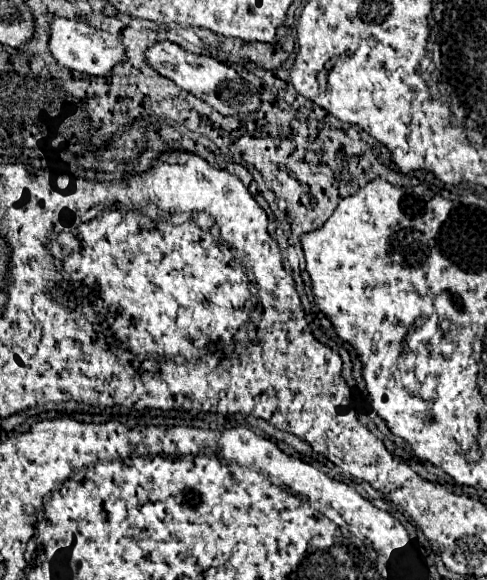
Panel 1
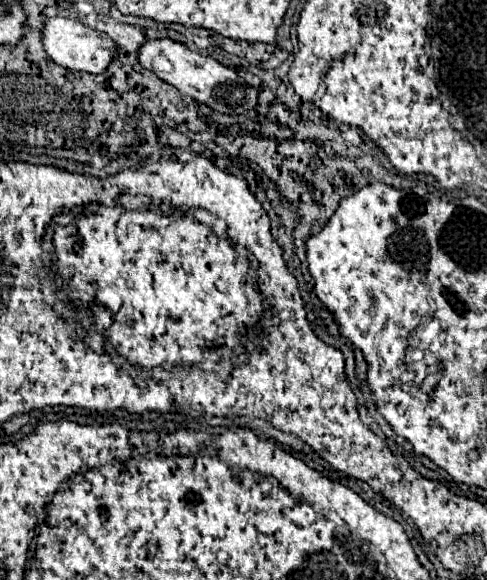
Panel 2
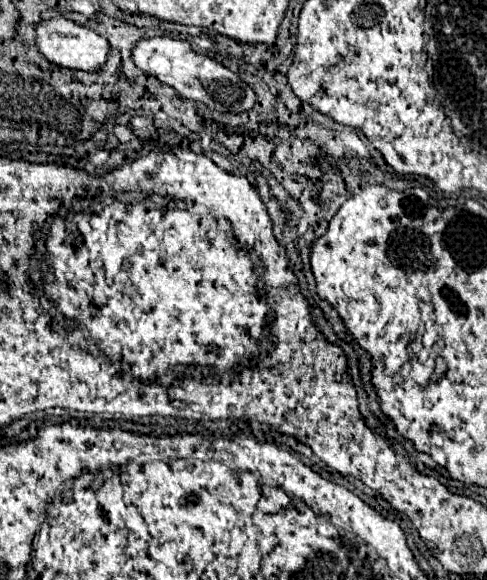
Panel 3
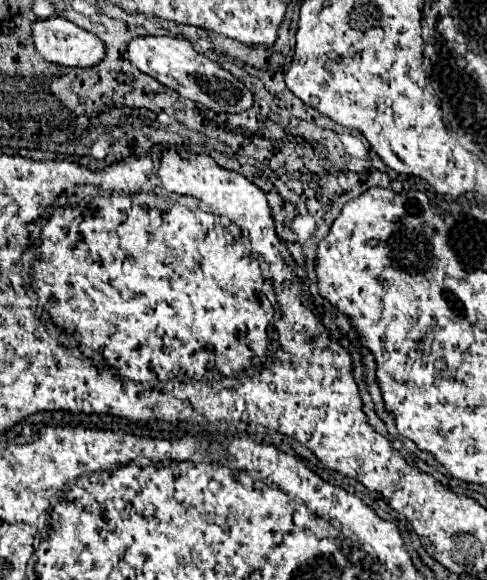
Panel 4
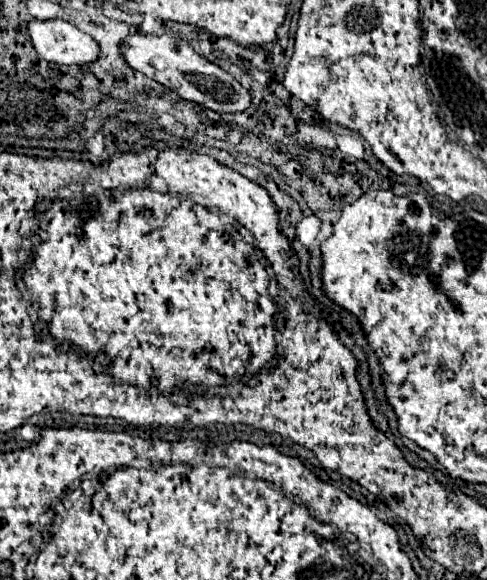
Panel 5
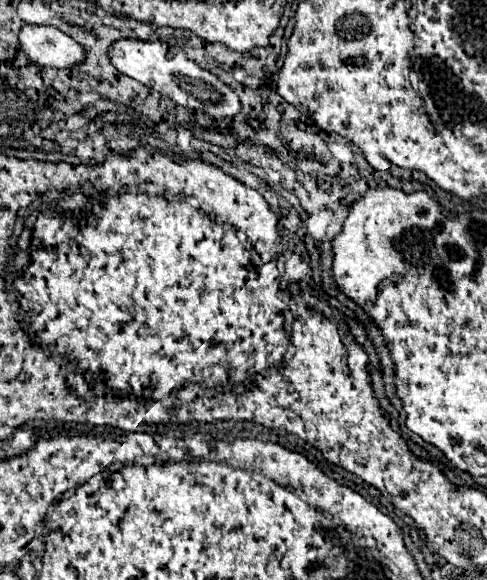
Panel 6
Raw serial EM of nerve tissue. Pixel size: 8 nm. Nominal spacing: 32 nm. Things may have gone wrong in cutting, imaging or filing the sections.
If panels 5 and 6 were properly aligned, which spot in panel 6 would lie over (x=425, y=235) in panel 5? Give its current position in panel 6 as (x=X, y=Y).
(x=431, y=229)

